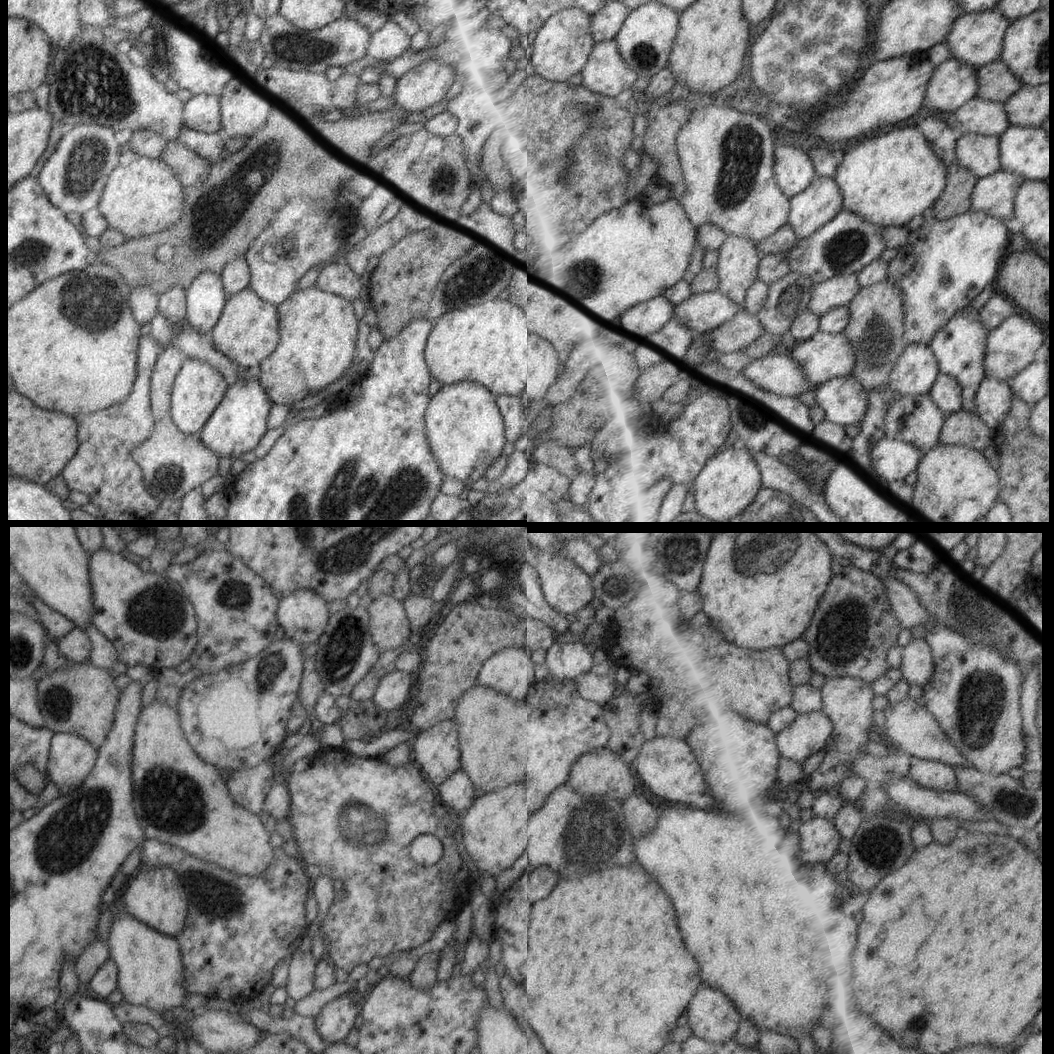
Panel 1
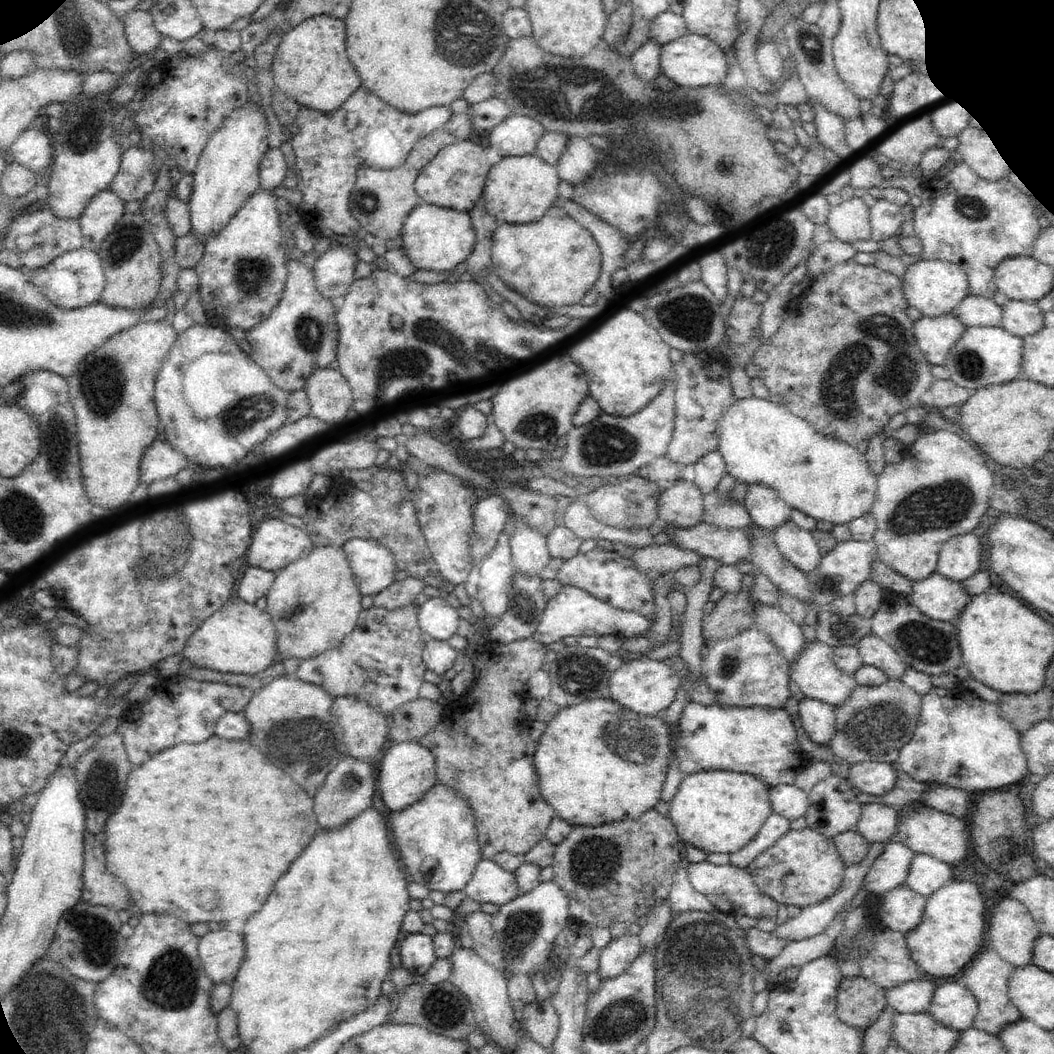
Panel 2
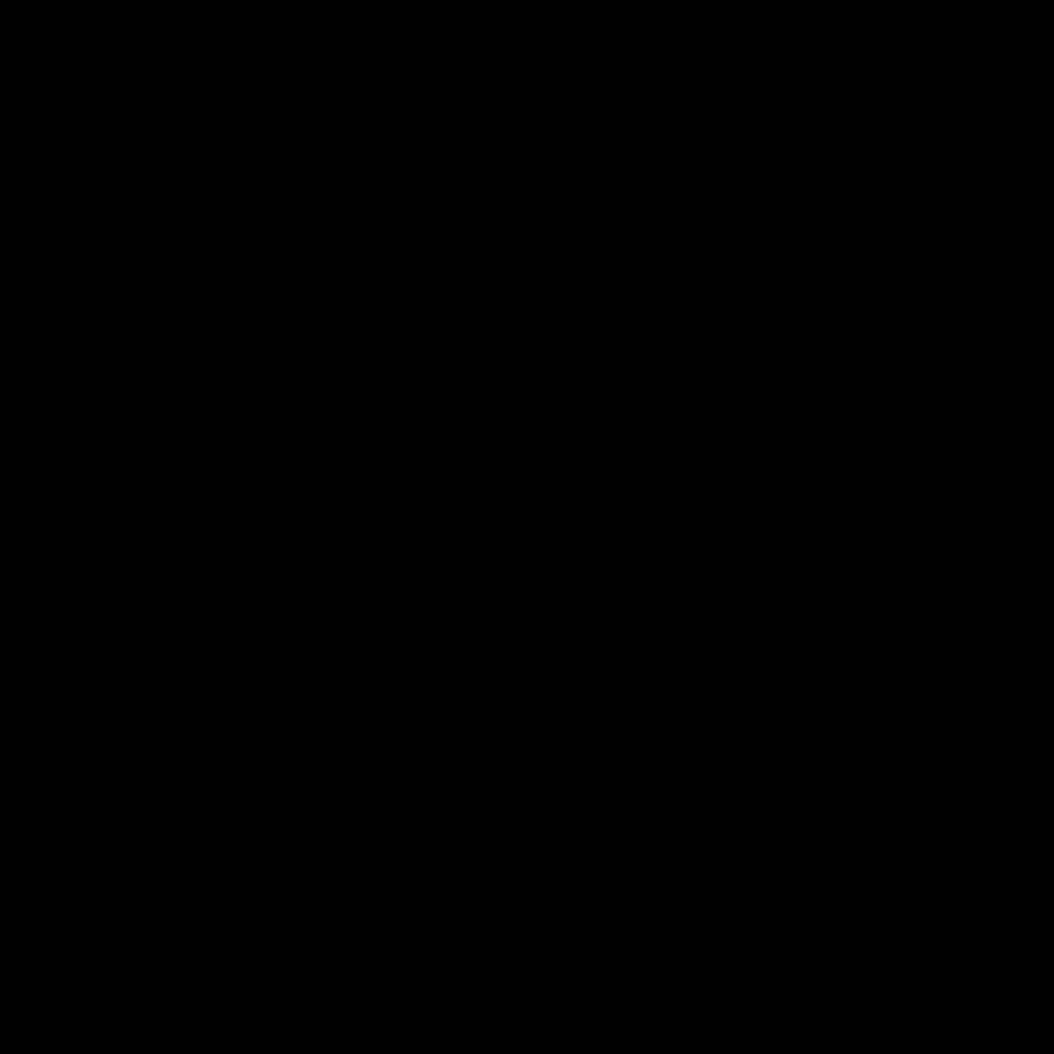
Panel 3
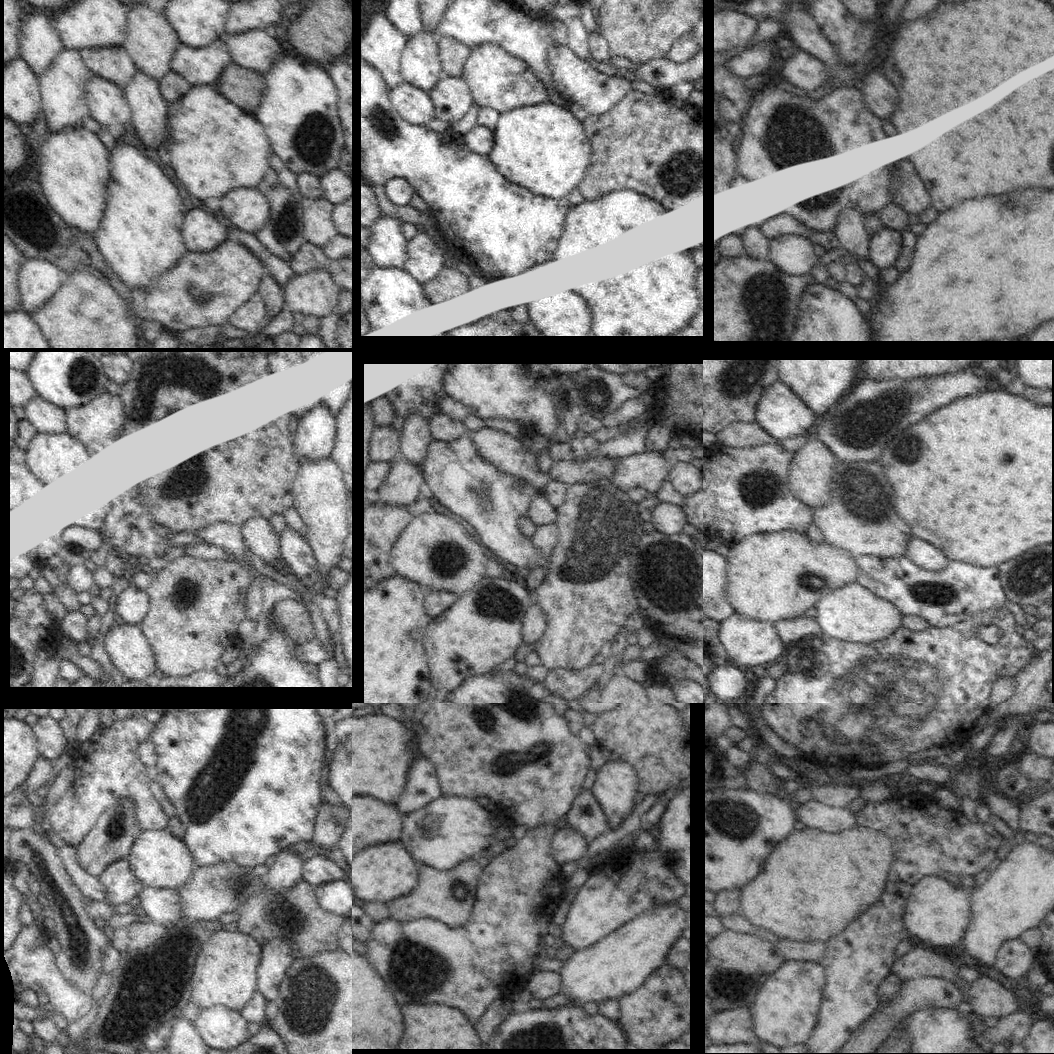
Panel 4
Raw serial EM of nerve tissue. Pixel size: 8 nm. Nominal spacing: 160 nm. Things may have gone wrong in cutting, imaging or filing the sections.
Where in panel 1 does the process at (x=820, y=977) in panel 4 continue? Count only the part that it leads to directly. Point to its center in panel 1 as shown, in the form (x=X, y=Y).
(x=72, y=758)

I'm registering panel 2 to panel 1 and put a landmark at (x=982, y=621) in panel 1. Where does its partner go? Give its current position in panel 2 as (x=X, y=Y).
(x=688, y=971)

